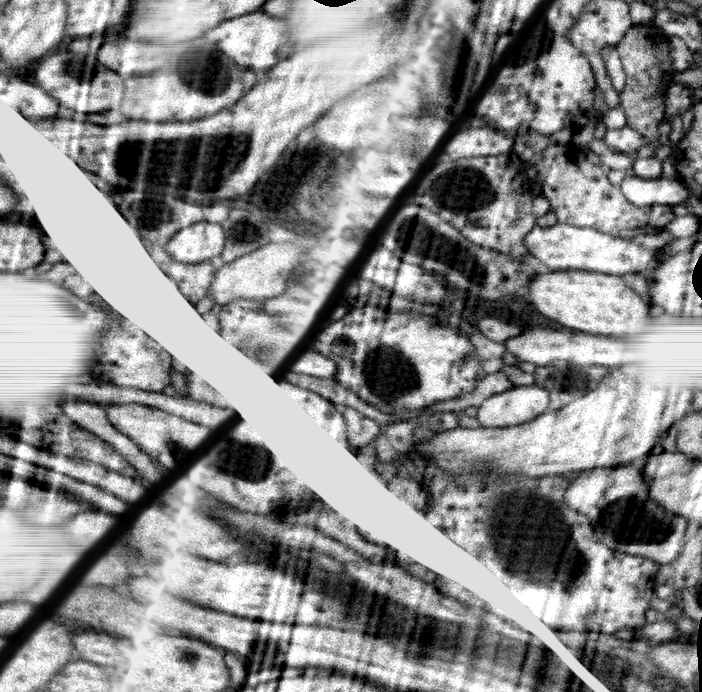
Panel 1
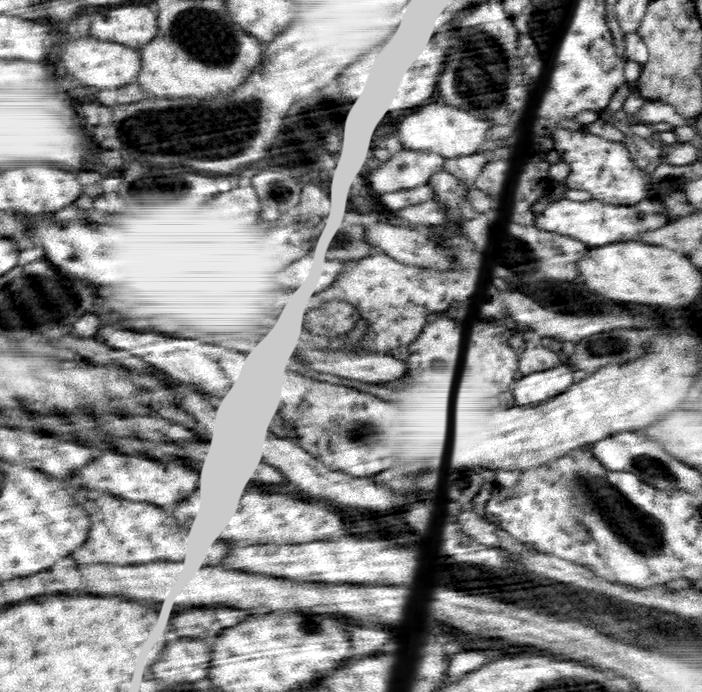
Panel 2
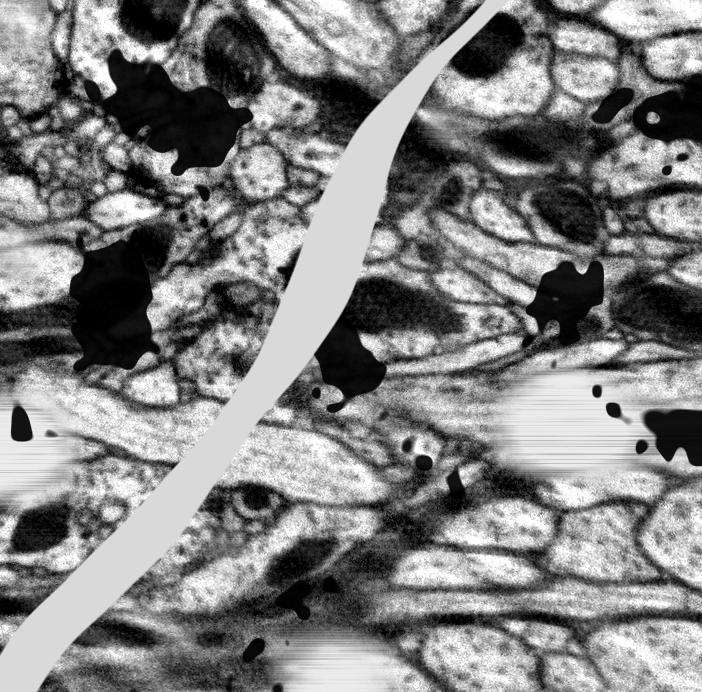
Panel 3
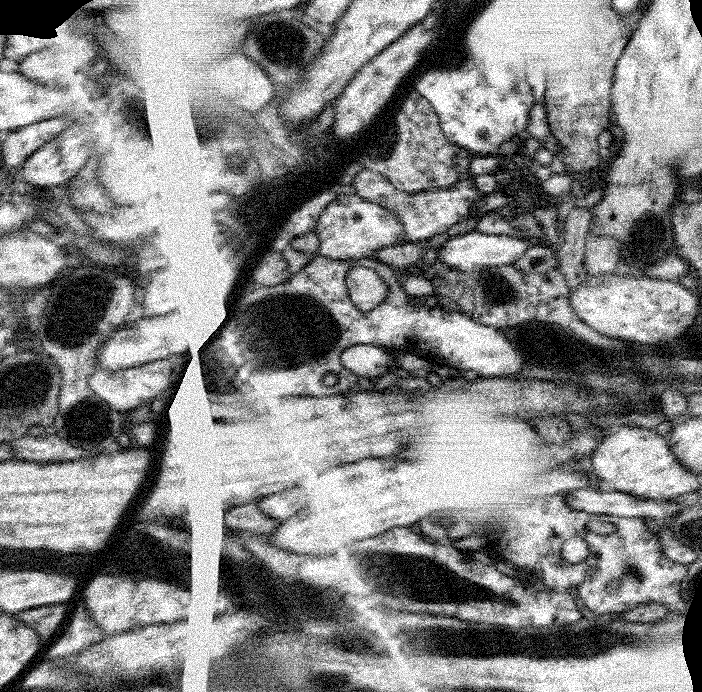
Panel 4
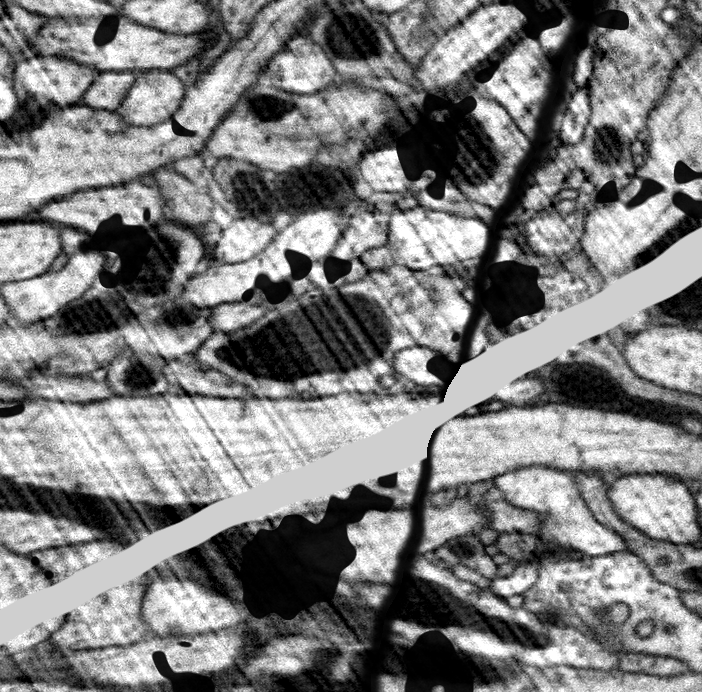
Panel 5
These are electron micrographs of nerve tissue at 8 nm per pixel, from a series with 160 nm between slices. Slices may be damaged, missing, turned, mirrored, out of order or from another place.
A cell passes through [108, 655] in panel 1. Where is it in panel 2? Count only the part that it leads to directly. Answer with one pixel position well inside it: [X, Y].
[202, 624]

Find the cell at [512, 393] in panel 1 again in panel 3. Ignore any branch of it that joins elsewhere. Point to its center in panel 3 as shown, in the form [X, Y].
[161, 386]

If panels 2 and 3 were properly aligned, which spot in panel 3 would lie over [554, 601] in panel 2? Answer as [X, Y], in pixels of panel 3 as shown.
[179, 620]

